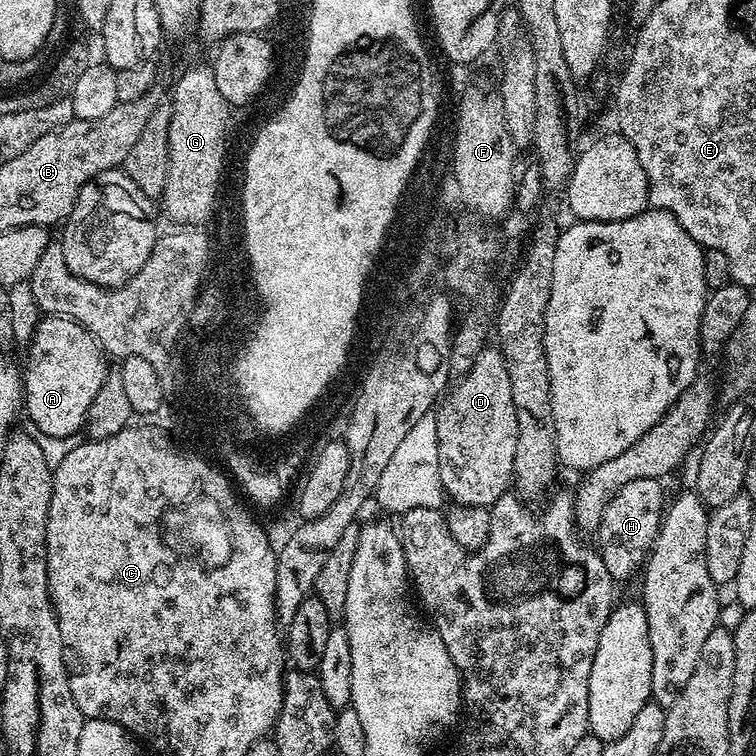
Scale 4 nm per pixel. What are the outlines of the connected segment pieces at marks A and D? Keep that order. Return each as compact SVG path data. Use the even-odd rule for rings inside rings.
M44 316L41 321L41 324L36 328L36 333L32 336L32 345L28 348L28 372L26 368L26 371L22 376L22 408L25 413L28 411L28 416L32 419L31 427L35 430L41 431L42 434L56 436L74 435L79 433L81 429L87 425L90 404L94 402L94 398L97 397L98 390L102 390L102 382L107 378L110 368L109 365L104 365L106 356L100 345L96 343L96 339L92 337L91 334L81 326L81 324L74 322L73 320L67 320L65 316Z
M499 347L481 348L470 370L455 384L434 412L438 426L438 474L449 501L488 508L513 483L518 442L518 414L510 394L510 374L506 374Z

